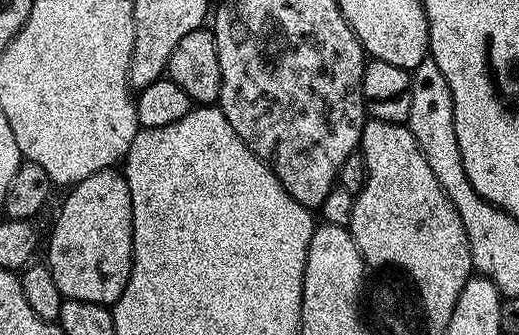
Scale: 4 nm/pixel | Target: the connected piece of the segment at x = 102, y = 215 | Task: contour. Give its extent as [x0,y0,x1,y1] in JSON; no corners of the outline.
[45,169,131,307]

